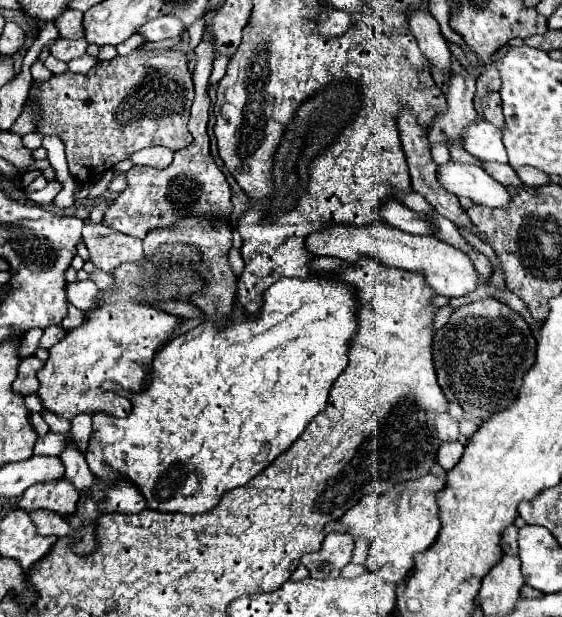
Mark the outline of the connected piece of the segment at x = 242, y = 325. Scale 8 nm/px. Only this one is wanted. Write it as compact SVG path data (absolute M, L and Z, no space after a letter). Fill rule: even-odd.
M312 276L310 280L282 278L266 290L262 310L256 318L236 316L236 318L232 318L232 322L224 330L218 330L216 324L202 322L196 328L192 328L190 332L170 340L154 356L152 372L148 378L148 388L144 388L142 392L128 392L126 394L126 398L132 402L132 410L126 418L110 420L108 416L92 416L94 432L92 432L90 448L86 454L86 462L90 466L90 472L102 482L116 482L118 478L130 480L140 490L140 494L146 498L146 504L150 510L182 512L182 514L206 514L206 512L210 512L226 492L248 484L254 476L258 476L262 472L262 468L266 468L274 458L278 458L286 448L290 448L292 442L310 424L310 420L326 408L330 386L334 384L338 374L342 374L342 370L348 364L348 342L350 342L350 336L354 336L356 310L358 310L356 294L354 294L354 288L348 284L334 282L334 280L324 278L324 276Z

